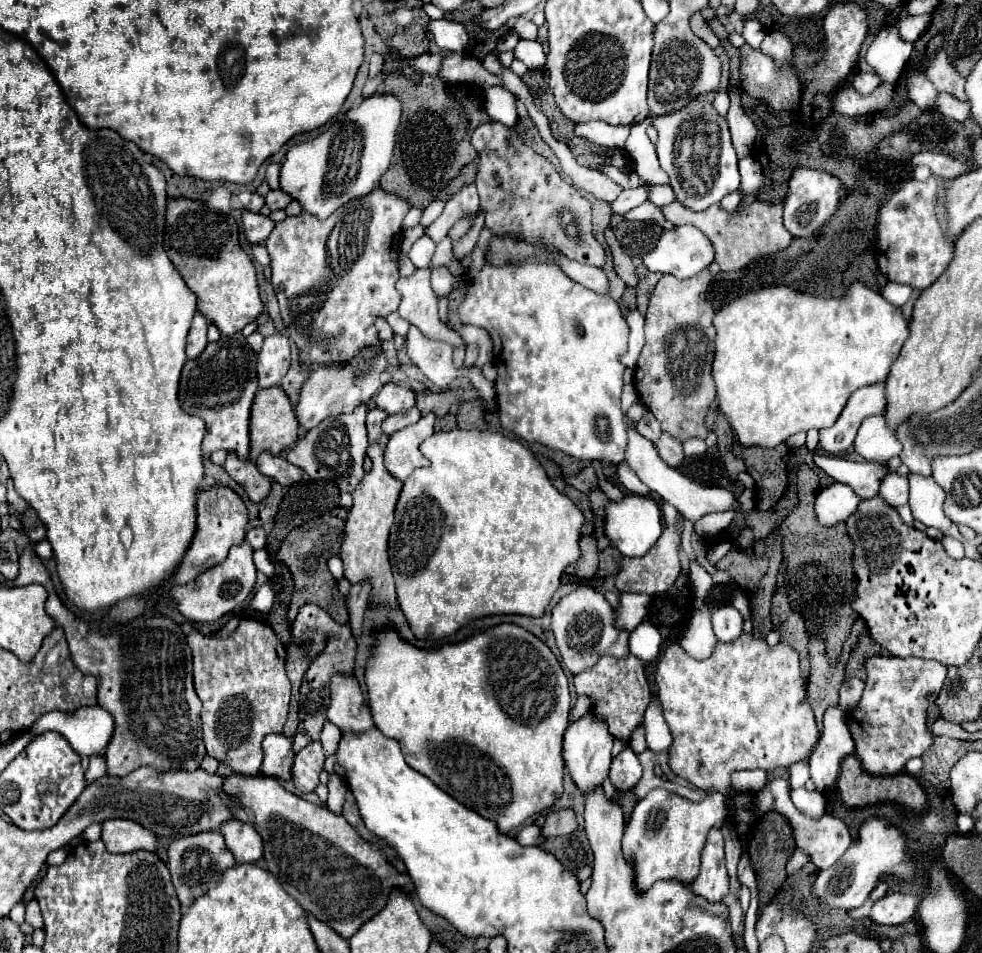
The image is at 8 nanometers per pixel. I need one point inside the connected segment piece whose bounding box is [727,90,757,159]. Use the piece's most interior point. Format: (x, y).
(743, 132)

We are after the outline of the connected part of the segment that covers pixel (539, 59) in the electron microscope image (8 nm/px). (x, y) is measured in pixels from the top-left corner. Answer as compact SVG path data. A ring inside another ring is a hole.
M519 40L515 46L515 58L523 60L529 68L541 68L545 64L545 54L537 40Z

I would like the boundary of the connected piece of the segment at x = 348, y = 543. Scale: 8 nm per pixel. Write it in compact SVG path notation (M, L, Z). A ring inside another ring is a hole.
M371 408L367 414L367 430L369 430L367 456L371 458L373 466L369 472L365 472L365 476L357 484L357 490L353 490L353 506L345 522L341 560L345 566L345 578L351 584L371 578L371 584L373 584L371 596L379 602L387 602L395 606L395 584L393 584L393 572L391 572L387 550L389 550L389 530L393 526L393 512L395 512L395 504L397 504L403 482L395 478L393 474L389 474L383 464L383 450L389 442L389 436L385 436L385 432L381 430L381 424L385 418L387 418L387 412L381 408Z

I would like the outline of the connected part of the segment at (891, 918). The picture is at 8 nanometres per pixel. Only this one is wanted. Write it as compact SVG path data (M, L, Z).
M901 892L885 894L877 902L873 902L871 920L877 924L889 924L889 926L903 924L915 916L917 904L919 904L919 896L901 894Z

